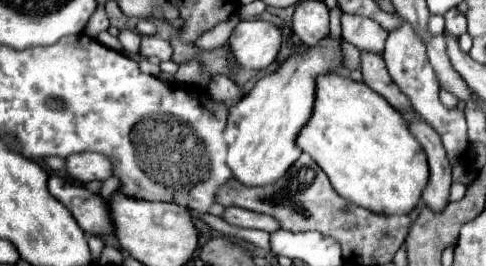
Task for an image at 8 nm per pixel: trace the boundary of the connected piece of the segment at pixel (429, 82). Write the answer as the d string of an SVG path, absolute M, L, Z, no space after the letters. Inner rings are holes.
M405 22L401 30L395 30L393 34L387 36L385 42L385 52L383 58L387 62L387 70L401 88L401 92L409 98L413 110L421 114L421 118L433 126L433 130L439 132L443 146L447 150L449 164L455 166L461 158L467 156L469 152L469 140L467 140L467 124L465 124L465 114L459 108L447 108L439 100L439 80L435 76L433 66L429 64L429 58L425 54L425 44L417 38L417 34L411 30L411 26Z

